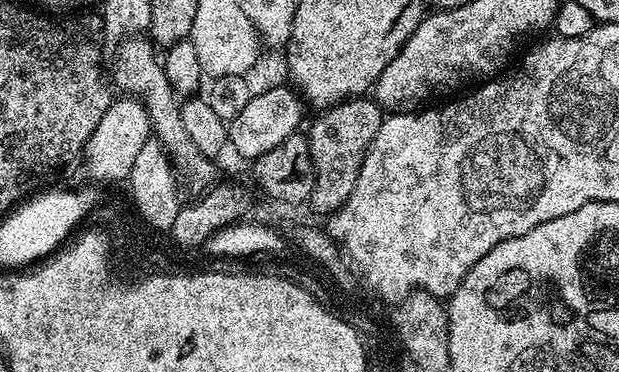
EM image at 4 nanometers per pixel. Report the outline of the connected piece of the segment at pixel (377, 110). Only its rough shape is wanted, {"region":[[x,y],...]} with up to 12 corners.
{"region":[[333,105],[305,133],[315,164],[310,208],[346,206],[383,106]]}

